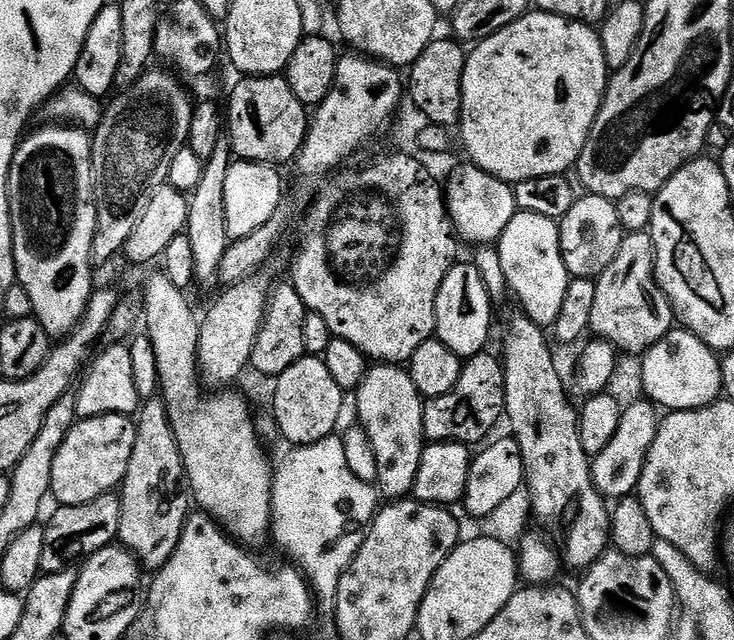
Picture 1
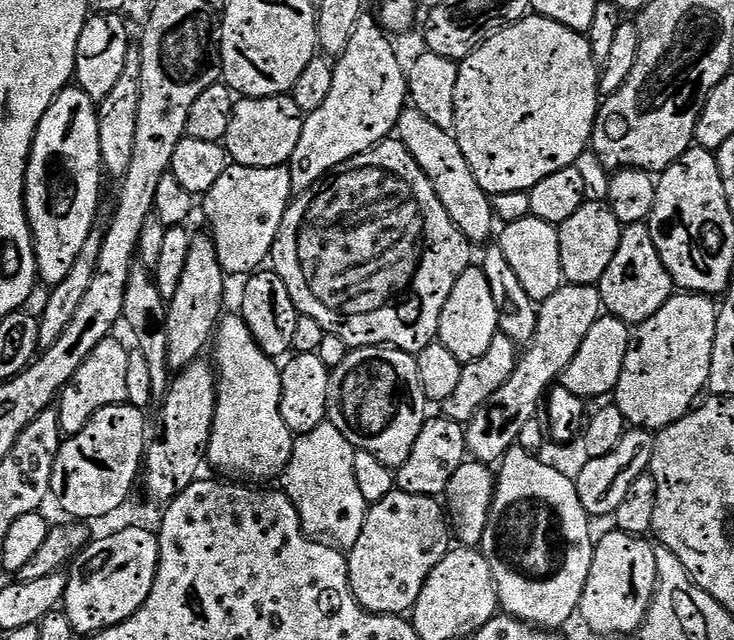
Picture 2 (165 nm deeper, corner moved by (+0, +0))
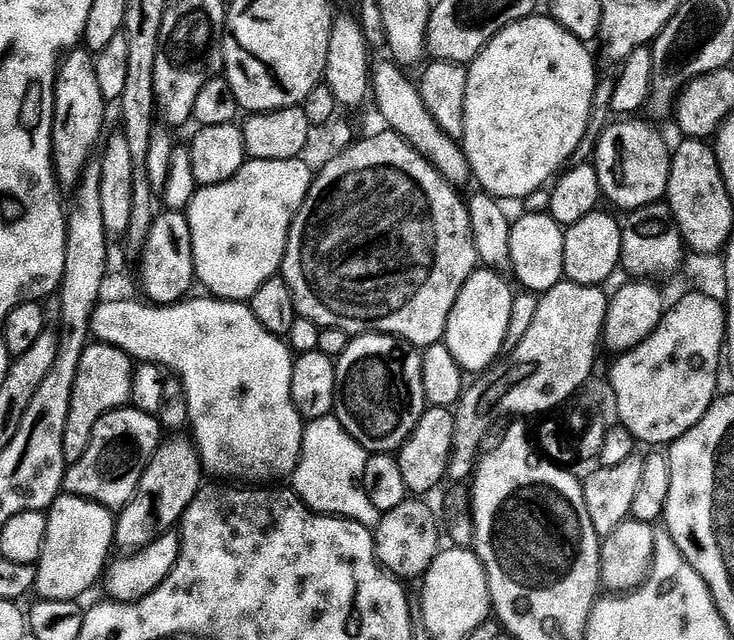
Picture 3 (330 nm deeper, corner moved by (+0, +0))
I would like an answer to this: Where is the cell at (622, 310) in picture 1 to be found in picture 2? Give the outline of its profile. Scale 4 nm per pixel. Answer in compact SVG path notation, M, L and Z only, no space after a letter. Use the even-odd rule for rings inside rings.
M647 223L630 224L621 231L614 262L606 266L606 274L602 274L598 287L603 311L607 315L617 316L623 324L629 326L647 325L658 314L658 310L662 310L665 302L672 299L672 275L666 270L654 246L654 238Z

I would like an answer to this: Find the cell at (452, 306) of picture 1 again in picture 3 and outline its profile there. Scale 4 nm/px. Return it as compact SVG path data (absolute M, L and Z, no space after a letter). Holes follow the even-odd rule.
M477 267L470 278L466 278L458 294L458 302L454 302L454 310L450 310L443 343L447 344L450 354L454 354L465 373L483 374L489 371L501 359L500 352L505 351L504 339L506 326L510 326L514 291L504 280L501 273L493 272L491 268Z

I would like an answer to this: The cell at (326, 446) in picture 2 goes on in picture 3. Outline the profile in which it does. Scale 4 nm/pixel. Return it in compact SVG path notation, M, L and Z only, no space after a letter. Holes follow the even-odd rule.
M335 415L307 421L304 441L300 447L300 460L294 473L294 491L313 512L325 516L338 516L358 522L363 528L375 529L382 513L370 502L362 487L364 467L369 453L336 421Z

